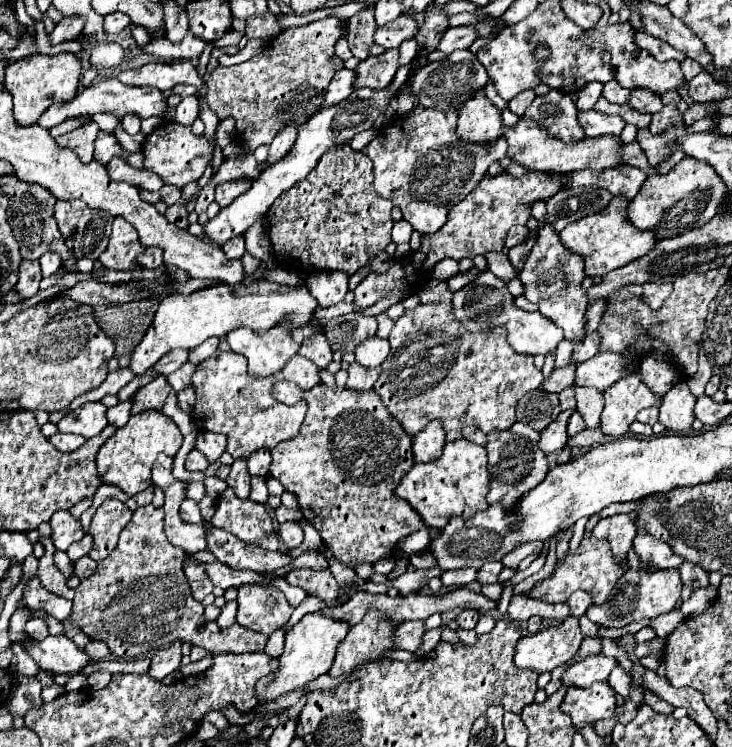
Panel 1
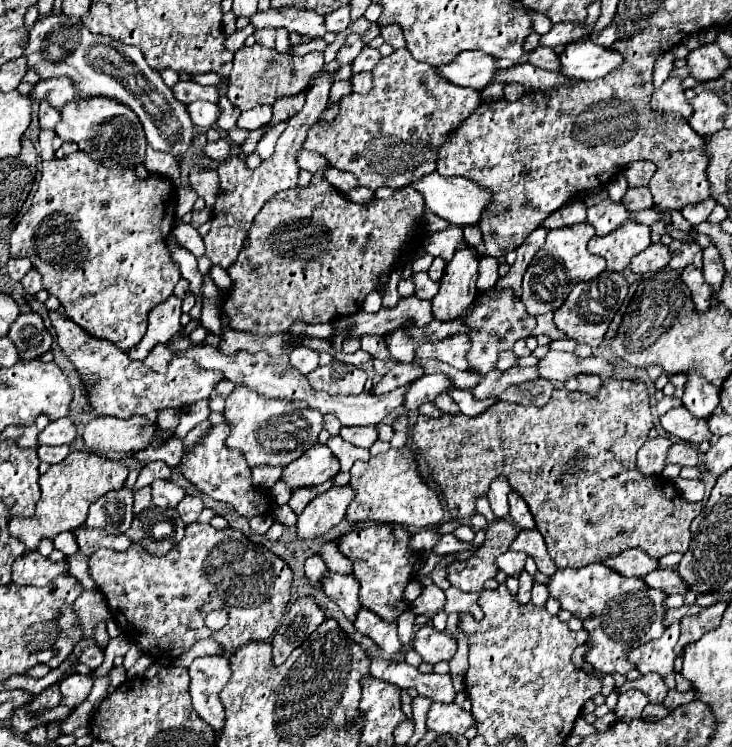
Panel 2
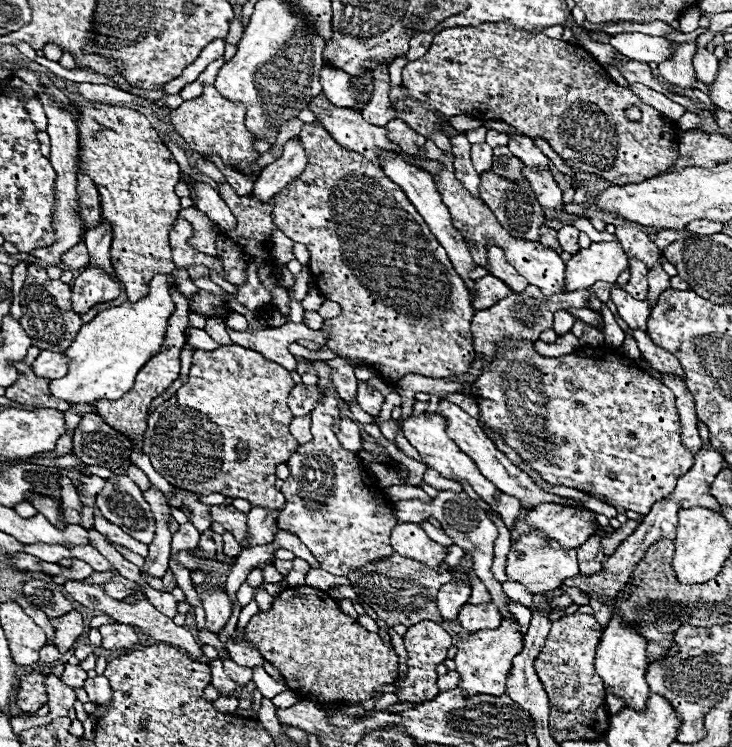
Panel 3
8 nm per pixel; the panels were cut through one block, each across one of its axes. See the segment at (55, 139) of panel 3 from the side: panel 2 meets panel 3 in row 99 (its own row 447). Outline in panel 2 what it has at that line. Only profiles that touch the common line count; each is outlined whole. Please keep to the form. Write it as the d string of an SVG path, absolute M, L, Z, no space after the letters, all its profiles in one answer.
M40 446L38 450L38 458L42 462L48 462L48 464L58 464L66 458L66 454L70 452L68 446Z

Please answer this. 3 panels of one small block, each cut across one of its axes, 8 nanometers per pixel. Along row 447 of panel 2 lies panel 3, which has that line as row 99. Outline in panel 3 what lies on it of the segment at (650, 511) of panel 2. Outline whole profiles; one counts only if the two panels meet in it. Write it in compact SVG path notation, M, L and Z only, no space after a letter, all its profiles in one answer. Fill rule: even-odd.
M482 22L478 26L458 26L438 32L428 52L420 60L404 66L402 86L416 102L424 102L448 118L466 114L484 122L502 120L530 138L540 136L578 172L590 172L614 184L632 184L652 178L668 170L678 158L678 146L674 146L676 122L670 126L666 116L644 104L632 90L618 86L584 48L548 38L542 30L518 30L512 22ZM632 106L642 110L638 122L626 118L626 110Z

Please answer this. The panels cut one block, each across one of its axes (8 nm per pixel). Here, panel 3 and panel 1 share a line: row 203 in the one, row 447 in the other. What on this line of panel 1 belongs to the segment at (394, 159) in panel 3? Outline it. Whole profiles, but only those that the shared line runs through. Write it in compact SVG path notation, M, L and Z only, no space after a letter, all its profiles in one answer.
M432 420L426 424L424 430L412 436L412 454L414 462L432 462L440 458L442 448L444 448L444 436L446 432L442 430L442 422Z

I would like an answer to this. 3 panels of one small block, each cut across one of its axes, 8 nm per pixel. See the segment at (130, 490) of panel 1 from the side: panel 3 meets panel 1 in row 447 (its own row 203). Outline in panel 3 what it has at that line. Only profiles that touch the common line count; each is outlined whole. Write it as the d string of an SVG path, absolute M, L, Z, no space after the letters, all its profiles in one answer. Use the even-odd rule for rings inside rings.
M98 102L74 104L80 110L80 170L88 174L98 186L102 198L102 220L108 222L114 232L110 250L112 264L126 288L128 302L138 302L148 294L150 278L154 278L154 274L172 274L176 268L170 256L170 230L174 228L180 212L180 198L174 194L174 188L180 182L180 168L144 114L130 108L106 106ZM92 132L100 132L100 138L92 138Z

